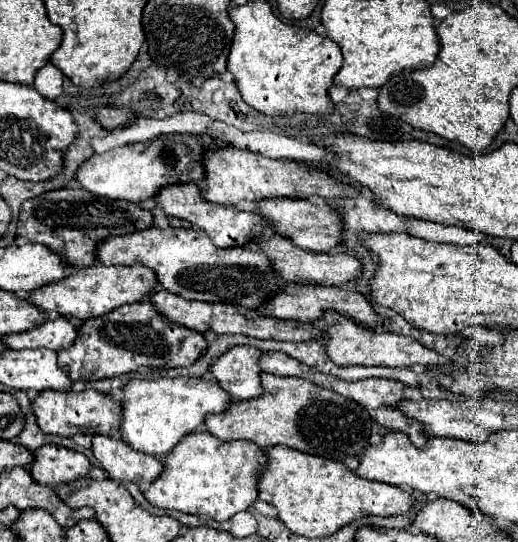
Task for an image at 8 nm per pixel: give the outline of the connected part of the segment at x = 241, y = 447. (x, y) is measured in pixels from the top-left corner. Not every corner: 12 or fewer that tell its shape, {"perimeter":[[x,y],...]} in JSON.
{"perimeter":[[189,433],[143,491],[227,521],[257,499],[263,449]]}

